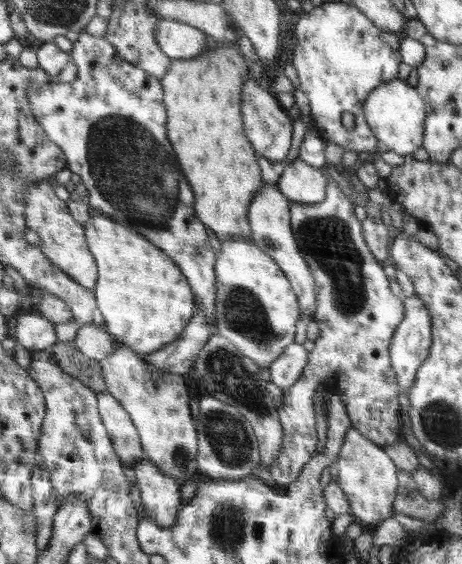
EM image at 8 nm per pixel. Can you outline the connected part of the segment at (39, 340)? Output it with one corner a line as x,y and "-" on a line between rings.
29,311
17,319
16,342
26,348
31,356
34,351
48,350
58,341
54,326
44,316

